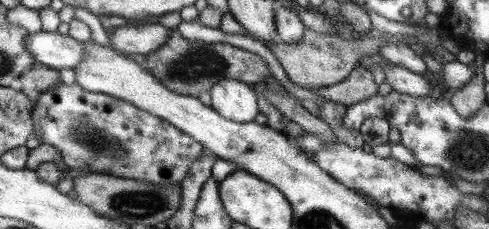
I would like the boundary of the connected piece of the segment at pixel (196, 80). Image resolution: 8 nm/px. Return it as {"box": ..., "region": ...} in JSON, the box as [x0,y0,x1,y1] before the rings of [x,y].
{"box":[144,29,270,97],"region":[[[175,29],[167,34],[167,43],[145,55],[144,68],[157,78],[167,89],[176,94],[196,97],[209,92],[223,79],[255,84],[263,81],[270,73],[257,55],[223,43],[189,43]]]}

